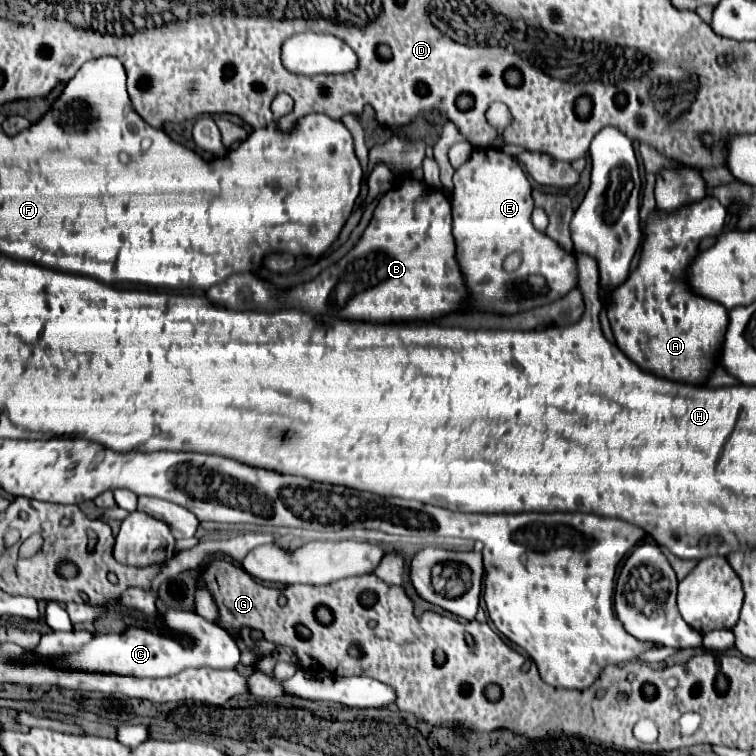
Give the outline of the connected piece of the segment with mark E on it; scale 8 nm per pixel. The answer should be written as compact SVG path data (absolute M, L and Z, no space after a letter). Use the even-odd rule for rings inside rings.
M494 147L474 149L470 159L456 169L454 173L454 201L452 201L452 233L456 239L456 257L460 261L460 269L466 277L466 285L470 289L470 309L486 311L496 315L514 315L522 311L530 311L552 303L564 297L570 289L578 287L578 271L576 271L576 255L564 251L556 241L552 241L546 233L538 233L530 221L534 201L530 195L532 187L522 171L522 167L504 151ZM510 253L522 253L522 265L516 271L504 271L504 259Z

